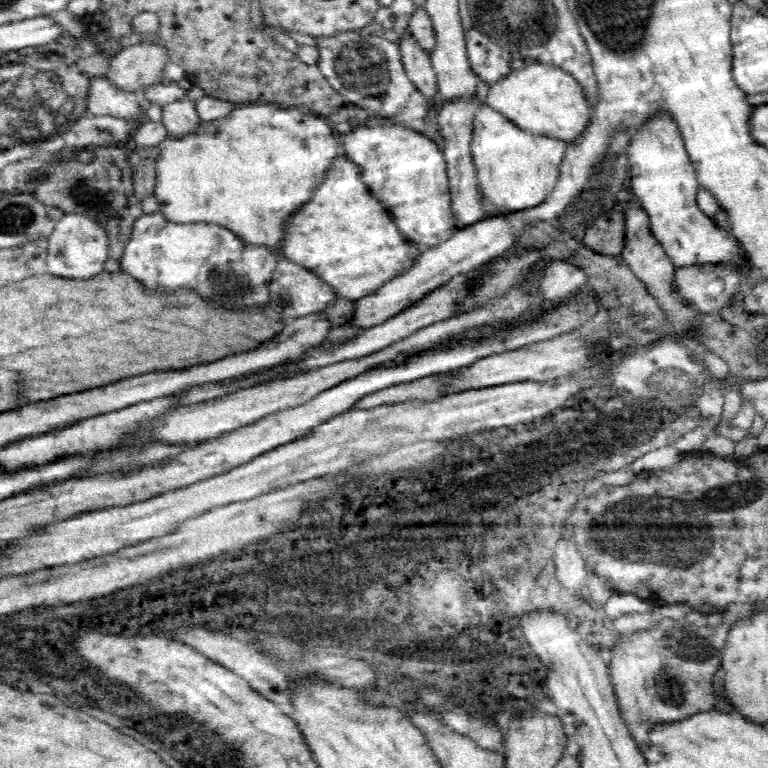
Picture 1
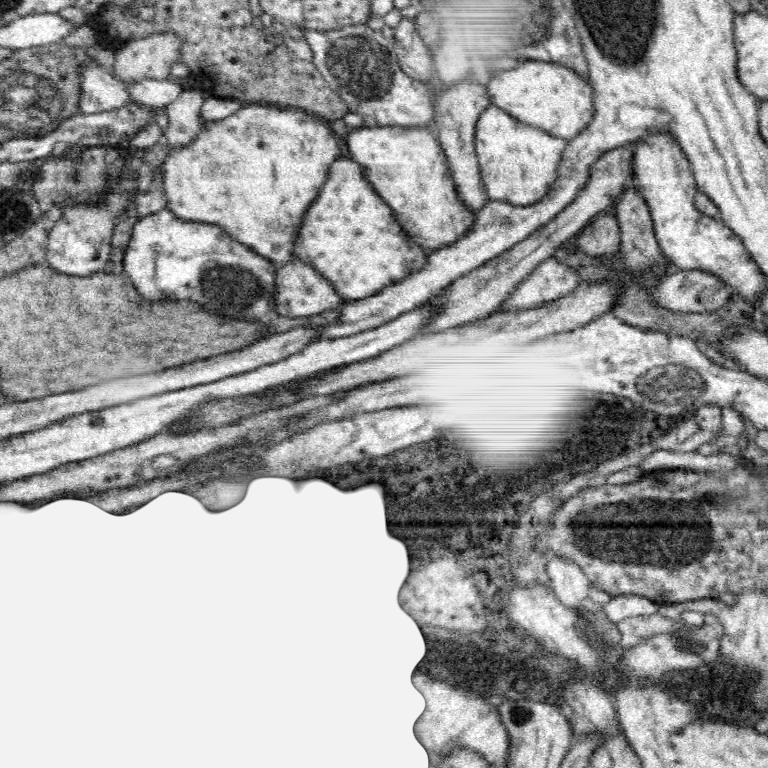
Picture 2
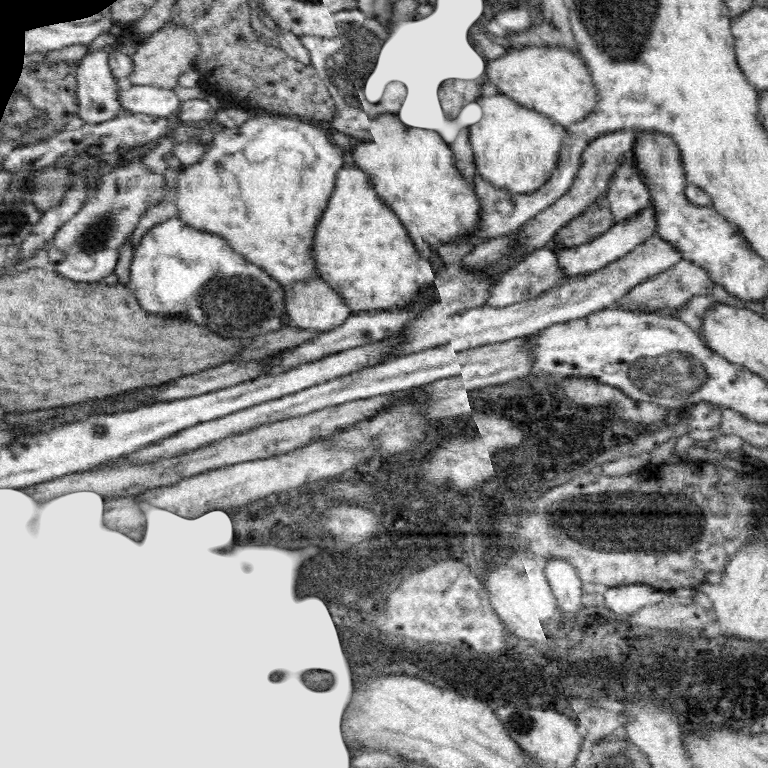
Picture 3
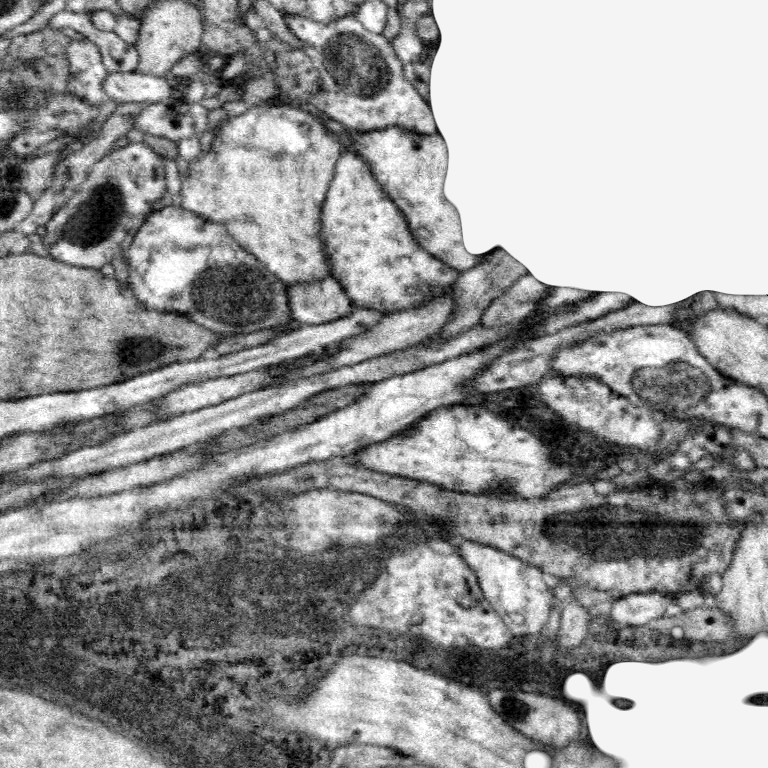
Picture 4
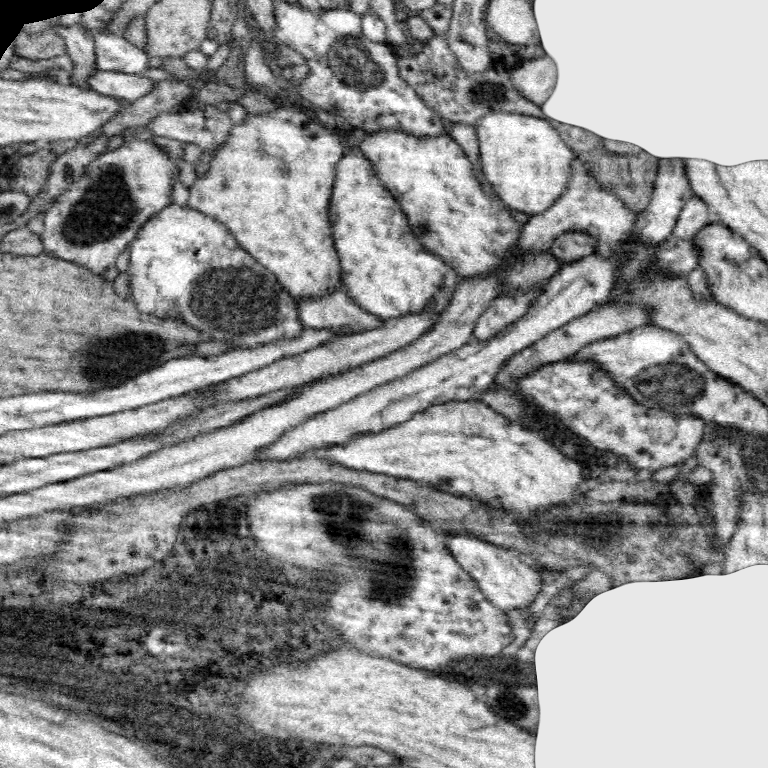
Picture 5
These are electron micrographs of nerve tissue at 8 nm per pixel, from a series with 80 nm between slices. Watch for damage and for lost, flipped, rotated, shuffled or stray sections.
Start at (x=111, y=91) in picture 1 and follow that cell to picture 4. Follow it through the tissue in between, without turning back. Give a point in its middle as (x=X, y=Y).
(x=88, y=76)

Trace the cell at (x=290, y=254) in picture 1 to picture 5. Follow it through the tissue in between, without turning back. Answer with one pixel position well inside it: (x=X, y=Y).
(x=385, y=270)

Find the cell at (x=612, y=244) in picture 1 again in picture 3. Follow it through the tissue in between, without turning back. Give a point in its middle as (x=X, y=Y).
(x=595, y=221)

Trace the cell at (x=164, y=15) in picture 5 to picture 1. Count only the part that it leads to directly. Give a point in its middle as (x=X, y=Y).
(x=135, y=68)

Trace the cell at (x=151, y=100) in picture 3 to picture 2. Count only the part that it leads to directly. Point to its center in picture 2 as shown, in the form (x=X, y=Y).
(x=153, y=94)

